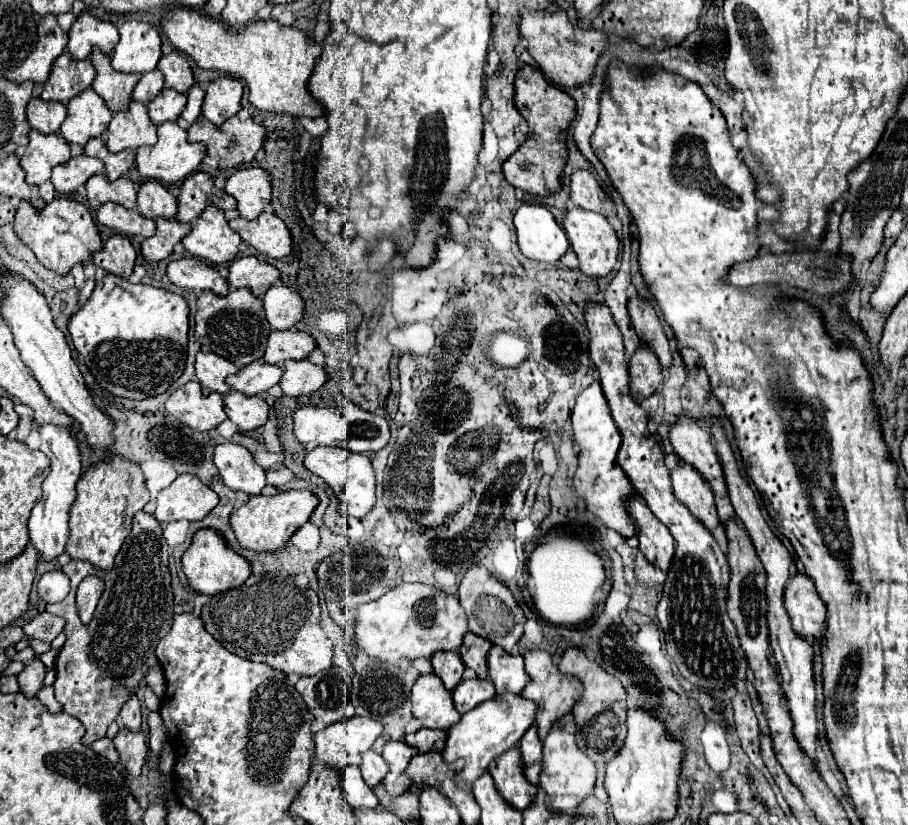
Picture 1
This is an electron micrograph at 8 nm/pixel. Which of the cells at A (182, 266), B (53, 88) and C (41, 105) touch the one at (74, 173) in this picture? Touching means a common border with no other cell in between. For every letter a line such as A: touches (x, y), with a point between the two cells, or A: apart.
A: apart
B: apart
C: apart

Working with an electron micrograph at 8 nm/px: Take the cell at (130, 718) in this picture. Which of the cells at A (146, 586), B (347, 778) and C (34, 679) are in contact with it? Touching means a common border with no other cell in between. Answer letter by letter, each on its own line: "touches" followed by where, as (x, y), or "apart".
A: touches (124, 703)
B: apart
C: apart

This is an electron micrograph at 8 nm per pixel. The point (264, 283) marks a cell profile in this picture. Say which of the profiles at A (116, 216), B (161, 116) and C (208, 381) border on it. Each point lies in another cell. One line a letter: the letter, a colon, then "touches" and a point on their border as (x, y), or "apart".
A: apart
B: apart
C: apart

